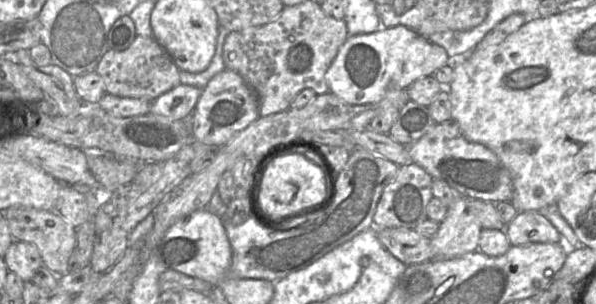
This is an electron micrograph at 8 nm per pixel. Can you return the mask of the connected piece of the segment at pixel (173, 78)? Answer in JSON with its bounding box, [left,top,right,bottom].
[95,35,180,100]

